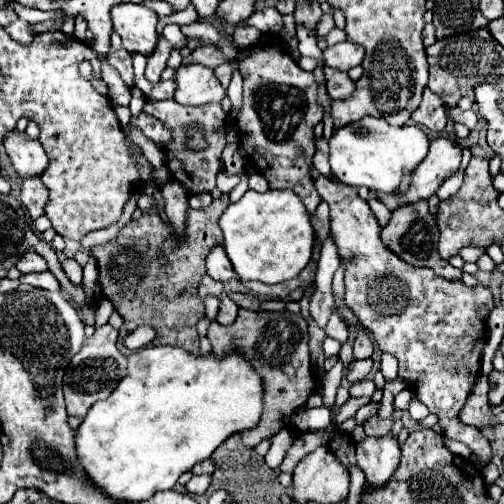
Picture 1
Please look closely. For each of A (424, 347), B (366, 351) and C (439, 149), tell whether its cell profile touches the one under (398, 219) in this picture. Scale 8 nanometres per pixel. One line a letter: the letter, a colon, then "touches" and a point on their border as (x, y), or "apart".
A: touches (413, 264)
B: apart
C: touches (409, 204)

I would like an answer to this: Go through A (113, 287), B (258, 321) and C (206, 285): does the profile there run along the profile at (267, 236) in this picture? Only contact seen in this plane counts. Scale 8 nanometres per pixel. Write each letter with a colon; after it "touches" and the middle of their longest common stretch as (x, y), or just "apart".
A: touches (222, 234)
B: apart
C: touches (214, 278)

